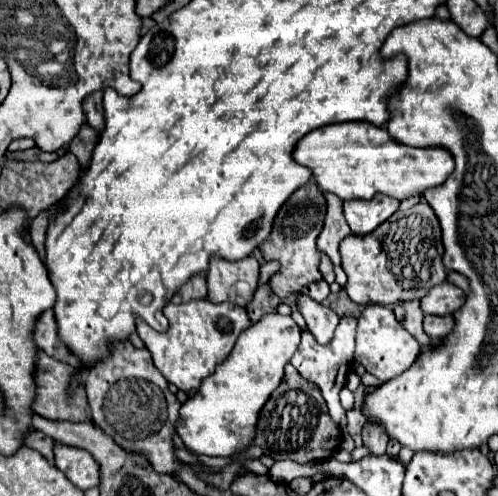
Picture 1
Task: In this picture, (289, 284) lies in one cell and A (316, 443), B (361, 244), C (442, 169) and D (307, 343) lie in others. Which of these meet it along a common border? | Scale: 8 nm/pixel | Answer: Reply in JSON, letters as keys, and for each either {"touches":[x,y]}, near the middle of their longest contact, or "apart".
{"A":"apart","B":"apart","C":{"touches":[318,186]},"D":"apart"}

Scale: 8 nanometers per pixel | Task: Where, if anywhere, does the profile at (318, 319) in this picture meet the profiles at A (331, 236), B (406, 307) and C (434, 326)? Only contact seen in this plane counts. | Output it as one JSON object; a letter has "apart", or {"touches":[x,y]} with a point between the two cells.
{"A":"apart","B":"apart","C":"apart"}

